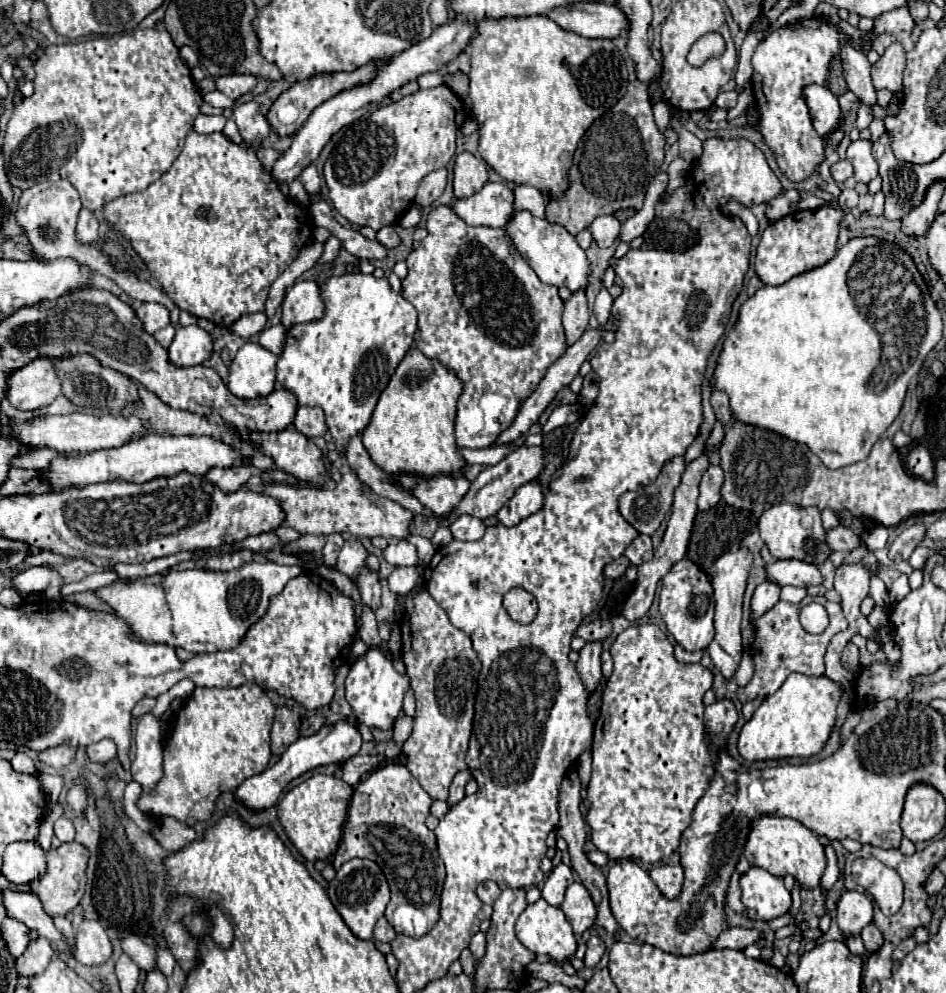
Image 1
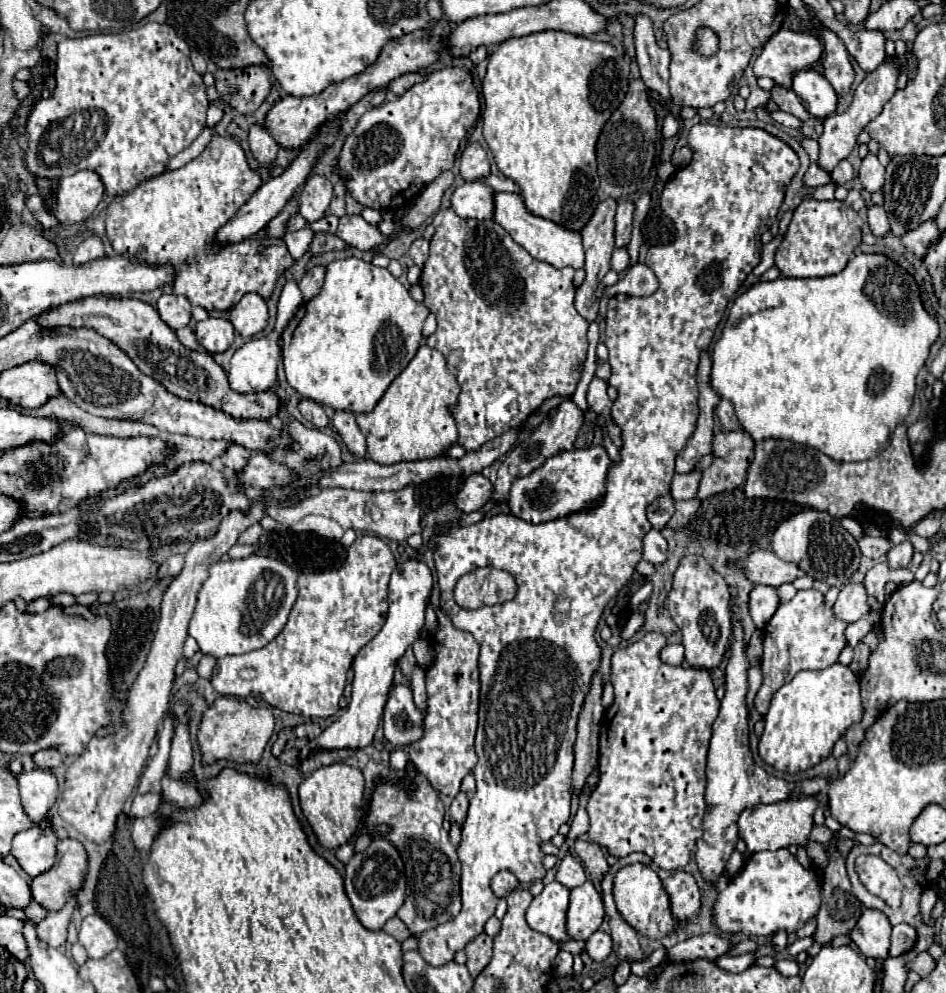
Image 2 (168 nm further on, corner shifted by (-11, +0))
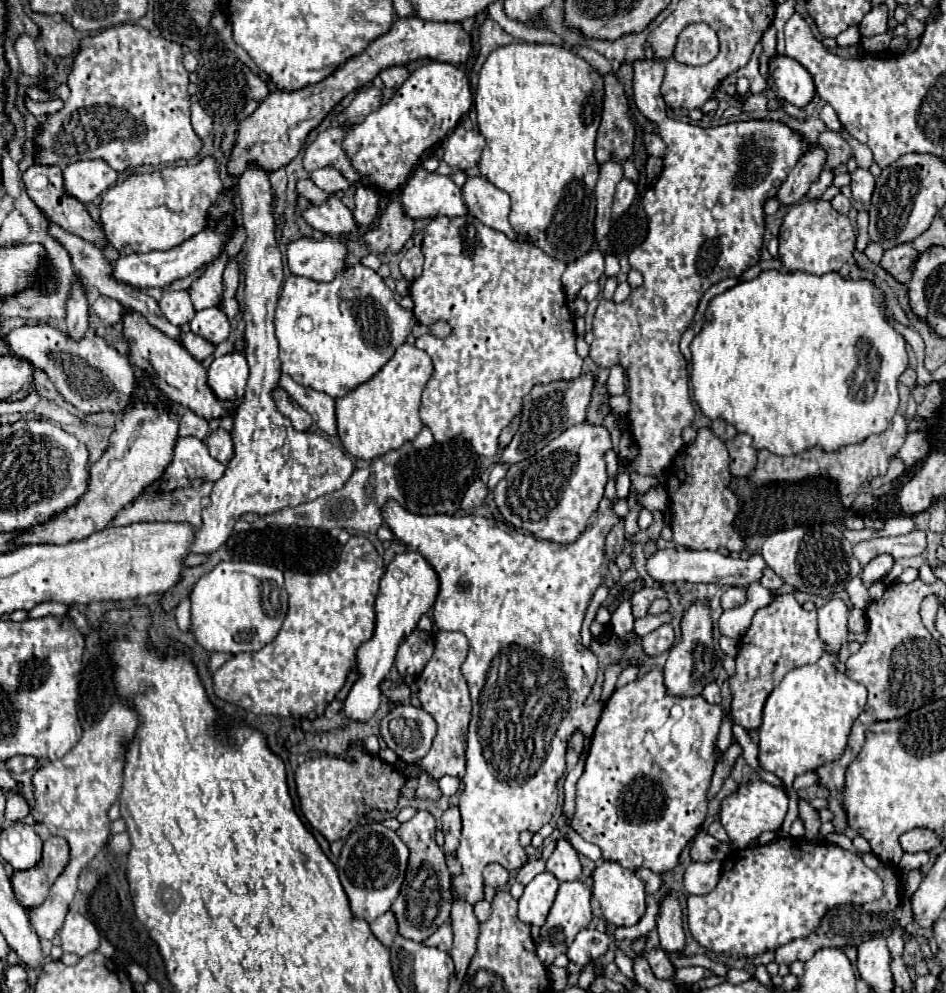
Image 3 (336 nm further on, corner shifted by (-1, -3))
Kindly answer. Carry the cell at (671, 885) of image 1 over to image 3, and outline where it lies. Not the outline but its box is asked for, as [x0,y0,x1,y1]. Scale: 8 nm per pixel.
[657,895,685,953]

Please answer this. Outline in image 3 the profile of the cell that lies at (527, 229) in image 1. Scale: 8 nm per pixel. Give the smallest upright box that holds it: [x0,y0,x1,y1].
[461,175,525,239]

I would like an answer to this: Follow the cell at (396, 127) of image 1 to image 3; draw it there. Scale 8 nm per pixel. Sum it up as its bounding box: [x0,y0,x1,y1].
[343,61,473,193]

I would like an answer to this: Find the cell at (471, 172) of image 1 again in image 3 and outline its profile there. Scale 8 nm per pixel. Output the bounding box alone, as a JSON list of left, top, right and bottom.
[443,125,485,171]

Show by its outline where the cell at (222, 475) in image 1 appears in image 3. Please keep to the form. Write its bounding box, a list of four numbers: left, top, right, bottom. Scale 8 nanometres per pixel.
[205,429,231,465]

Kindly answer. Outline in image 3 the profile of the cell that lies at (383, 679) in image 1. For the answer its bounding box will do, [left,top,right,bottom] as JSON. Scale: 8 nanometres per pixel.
[381,703,435,763]

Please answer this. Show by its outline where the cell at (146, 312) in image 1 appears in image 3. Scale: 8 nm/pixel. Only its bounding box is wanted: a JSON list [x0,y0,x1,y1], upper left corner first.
[159,291,195,325]

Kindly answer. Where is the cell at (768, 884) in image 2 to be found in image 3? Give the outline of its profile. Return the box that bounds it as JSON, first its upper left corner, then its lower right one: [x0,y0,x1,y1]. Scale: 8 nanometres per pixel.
[687,837,883,957]

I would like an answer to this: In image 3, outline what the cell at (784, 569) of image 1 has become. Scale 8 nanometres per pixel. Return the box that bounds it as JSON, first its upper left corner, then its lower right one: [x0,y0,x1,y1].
[647,545,765,585]

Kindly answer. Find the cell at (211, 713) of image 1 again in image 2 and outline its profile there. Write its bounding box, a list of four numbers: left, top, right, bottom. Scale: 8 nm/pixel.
[199,696,275,764]

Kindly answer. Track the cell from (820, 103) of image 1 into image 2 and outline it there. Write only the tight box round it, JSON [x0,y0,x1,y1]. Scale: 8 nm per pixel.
[793,70,839,118]

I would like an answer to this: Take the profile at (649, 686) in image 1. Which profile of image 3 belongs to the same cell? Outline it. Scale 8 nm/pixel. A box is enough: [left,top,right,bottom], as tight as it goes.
[573,669,723,873]

